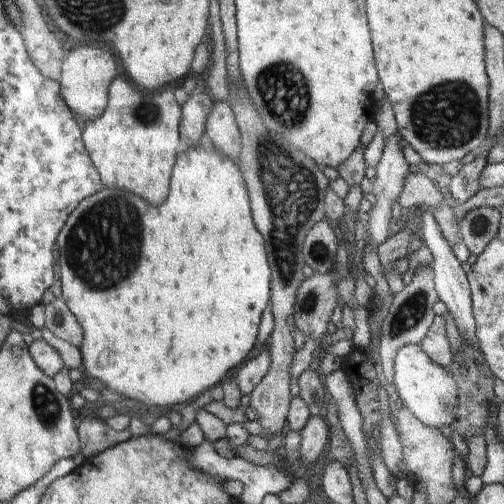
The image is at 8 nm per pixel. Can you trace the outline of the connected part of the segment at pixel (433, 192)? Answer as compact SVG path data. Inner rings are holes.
M408 173L396 201L401 208L415 208L431 210L444 201L443 194L436 188L435 182L422 173Z

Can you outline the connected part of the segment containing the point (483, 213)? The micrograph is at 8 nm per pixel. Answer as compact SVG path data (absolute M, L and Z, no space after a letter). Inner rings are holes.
M478 207L469 210L459 221L460 240L466 248L478 256L496 236L501 214L497 208Z

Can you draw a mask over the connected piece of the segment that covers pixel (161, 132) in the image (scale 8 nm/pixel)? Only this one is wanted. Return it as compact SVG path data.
M119 76L109 86L107 99L104 112L96 120L86 121L86 127L81 130L87 154L106 187L124 189L148 200L150 204L160 206L168 196L170 172L177 161L181 106L177 103L172 90L167 89L164 92L138 90L130 80L124 80Z

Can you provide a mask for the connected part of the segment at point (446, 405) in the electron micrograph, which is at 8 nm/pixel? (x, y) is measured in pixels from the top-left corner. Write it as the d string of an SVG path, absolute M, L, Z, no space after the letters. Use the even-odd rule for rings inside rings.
M419 344L400 347L396 353L394 363L394 386L408 410L430 428L451 428L459 407L458 385L447 370L432 362Z

